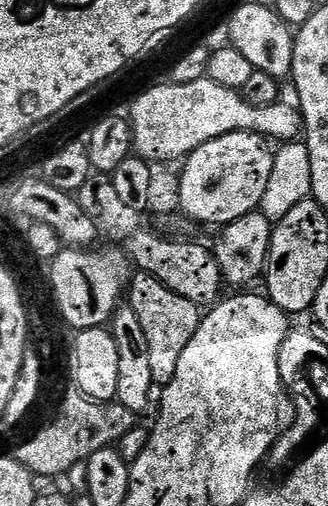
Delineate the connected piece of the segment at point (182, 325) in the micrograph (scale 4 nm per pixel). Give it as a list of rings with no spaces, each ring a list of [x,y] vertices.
[[[135,272],[130,279],[130,308],[138,315],[146,334],[146,343],[150,347],[150,375],[157,386],[163,387],[174,380],[174,371],[178,371],[178,359],[186,351],[186,343],[194,339],[202,320],[201,306],[190,303],[182,295],[170,291],[156,277],[149,273]]]

